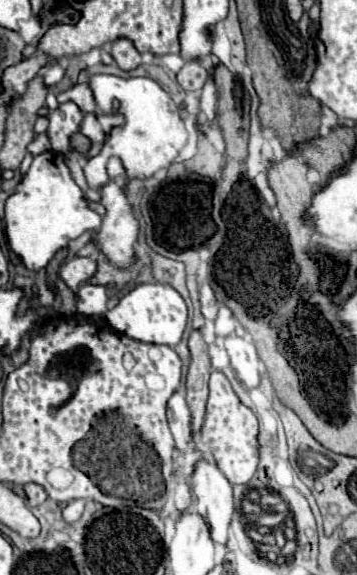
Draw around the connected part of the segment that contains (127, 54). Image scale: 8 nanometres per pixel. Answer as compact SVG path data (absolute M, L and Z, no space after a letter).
M128 38L114 40L110 54L114 56L114 60L118 62L118 66L122 70L132 70L132 68L140 66L140 52L134 48L132 40L128 40Z

